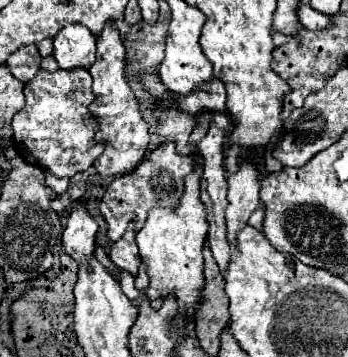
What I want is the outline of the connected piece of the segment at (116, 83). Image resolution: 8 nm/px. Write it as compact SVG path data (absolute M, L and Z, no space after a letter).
M106 26L106 32L98 38L98 54L96 62L90 66L90 76L94 80L96 100L88 106L90 114L98 120L98 132L94 140L104 144L104 152L94 160L92 168L98 176L108 178L116 174L132 172L148 152L148 126L144 126L144 118L138 108L138 100L126 80L126 48L122 40L118 40L118 32Z

